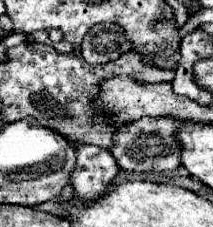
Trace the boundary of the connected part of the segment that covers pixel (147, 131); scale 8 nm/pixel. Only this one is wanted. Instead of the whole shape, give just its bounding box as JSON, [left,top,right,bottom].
[111,118,183,172]

